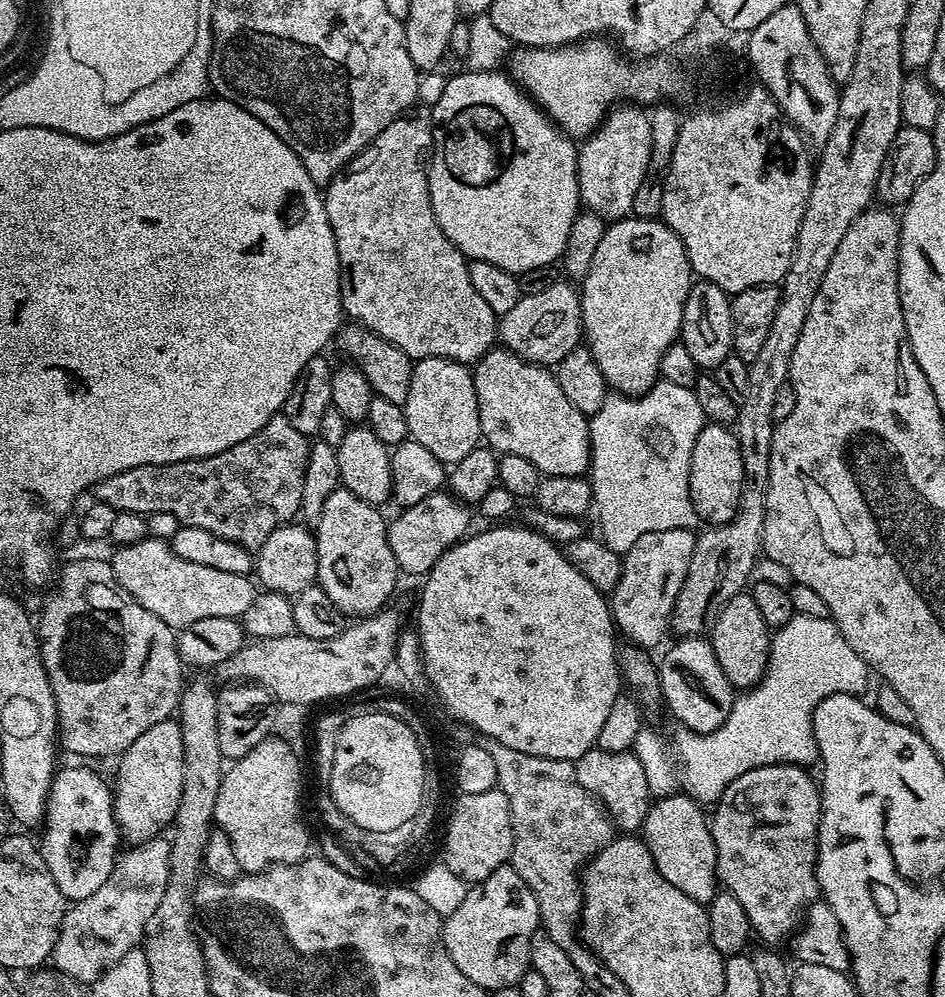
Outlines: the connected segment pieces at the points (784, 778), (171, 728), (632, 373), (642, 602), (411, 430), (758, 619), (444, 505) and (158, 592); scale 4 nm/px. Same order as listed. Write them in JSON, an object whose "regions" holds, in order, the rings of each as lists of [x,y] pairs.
{"regions":[[[[791,762],[782,764],[767,764],[761,768],[750,770],[746,774],[742,774],[730,784],[730,786],[721,794],[720,799],[715,801],[714,808],[716,813],[711,813],[710,827],[712,829],[712,837],[714,838],[714,846],[716,847],[716,875],[719,883],[723,885],[727,891],[734,894],[734,898],[738,898],[738,902],[742,902],[742,910],[746,910],[748,921],[752,923],[755,935],[760,935],[765,945],[773,946],[784,935],[787,934],[788,928],[797,927],[794,914],[796,911],[807,909],[808,905],[813,903],[818,896],[818,885],[816,883],[816,830],[820,822],[820,788],[807,776],[805,769],[801,765]]],[[[169,718],[150,726],[146,734],[138,734],[134,742],[118,757],[114,780],[114,811],[123,839],[143,842],[157,839],[164,827],[176,818],[184,781],[184,747],[182,730]]],[[[625,218],[609,223],[580,292],[580,322],[586,347],[594,354],[598,370],[613,393],[635,398],[643,396],[661,379],[660,363],[671,344],[677,343],[682,310],[694,283],[694,273],[684,244],[663,219]]],[[[690,528],[678,530],[654,530],[654,534],[642,534],[630,550],[623,553],[621,566],[621,578],[617,586],[610,593],[610,613],[617,625],[620,624],[633,636],[635,643],[645,650],[659,642],[670,628],[672,607],[678,598],[678,590],[682,590],[682,582],[690,570],[690,558],[694,554],[697,533]]],[[[431,356],[415,361],[410,378],[410,394],[402,406],[408,435],[417,440],[445,466],[453,466],[470,454],[482,440],[478,418],[478,398],[472,372],[456,360]]],[[[750,594],[727,597],[723,604],[715,613],[710,628],[710,643],[718,658],[718,666],[722,666],[722,674],[726,674],[733,689],[751,690],[768,669],[770,629],[766,622],[762,622],[762,614],[758,614],[758,606],[754,606],[754,598]]],[[[441,490],[417,505],[403,509],[396,519],[391,520],[388,541],[394,552],[397,569],[403,575],[406,573],[417,578],[427,575],[441,554],[467,535],[472,516],[460,503],[449,491]]],[[[145,538],[136,544],[125,544],[115,549],[116,553],[110,556],[112,572],[116,581],[130,593],[137,602],[150,614],[158,614],[162,622],[166,622],[172,629],[188,628],[194,622],[201,622],[204,618],[230,618],[243,617],[246,610],[250,610],[250,602],[258,595],[258,588],[248,576],[230,574],[226,570],[214,570],[214,566],[198,566],[194,562],[186,562],[174,554],[172,545],[167,540],[153,540]]]]}

